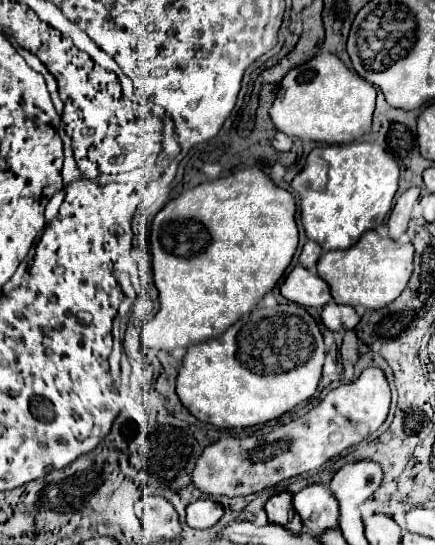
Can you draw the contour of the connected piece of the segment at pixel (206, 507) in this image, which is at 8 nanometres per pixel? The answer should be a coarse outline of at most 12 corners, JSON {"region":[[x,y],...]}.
{"region":[[204,498],[188,504],[186,522],[210,528],[222,518],[222,504]]}

